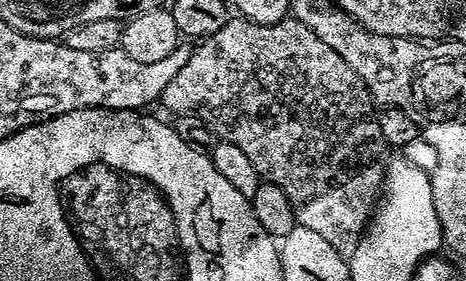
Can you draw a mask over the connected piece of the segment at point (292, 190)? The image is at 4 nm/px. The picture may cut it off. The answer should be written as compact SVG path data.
M229 18L217 33L206 36L196 46L198 46L197 49L194 47L190 51L189 60L183 66L183 70L179 70L179 74L175 74L175 78L167 82L167 88L163 90L159 101L160 107L163 106L167 111L173 112L174 117L199 118L212 130L217 140L226 140L231 142L231 146L239 146L239 150L243 150L243 154L251 158L251 166L255 166L262 181L279 186L283 194L287 194L287 202L291 202L291 210L300 227L318 232L324 240L331 242L331 246L335 246L335 250L341 256L346 258L353 256L378 207L387 167L387 155L385 156L387 145L379 130L379 122L375 115L375 101L370 96L365 83L359 78L359 74L355 74L355 70L351 70L351 66L347 66L347 62L343 62L343 58L339 58L339 54L335 54L335 50L331 50L331 46L327 46L323 38L319 38L319 34L307 30L303 22L292 18L276 22Z

